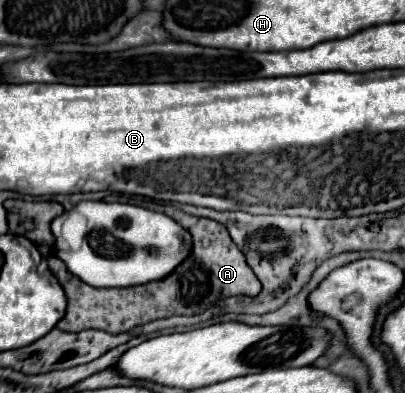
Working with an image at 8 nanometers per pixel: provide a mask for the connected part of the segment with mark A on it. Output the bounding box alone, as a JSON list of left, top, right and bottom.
[47,202,261,334]

